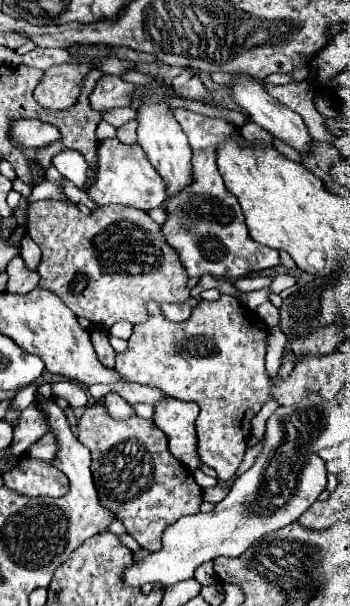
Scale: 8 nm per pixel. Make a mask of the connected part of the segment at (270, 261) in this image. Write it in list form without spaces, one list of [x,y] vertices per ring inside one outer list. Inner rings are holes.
[[[177,108],[175,118],[181,124],[193,148],[193,158],[191,158],[193,180],[191,184],[181,188],[175,196],[169,196],[163,202],[167,220],[161,224],[161,232],[167,244],[179,254],[179,260],[187,276],[201,278],[203,274],[209,272],[215,278],[223,276],[227,280],[239,280],[251,272],[277,266],[279,252],[275,248],[255,242],[249,236],[241,206],[237,198],[225,188],[223,178],[219,176],[215,164],[217,160],[215,150],[231,132],[235,132],[233,126],[221,118],[209,118],[185,108]]]

